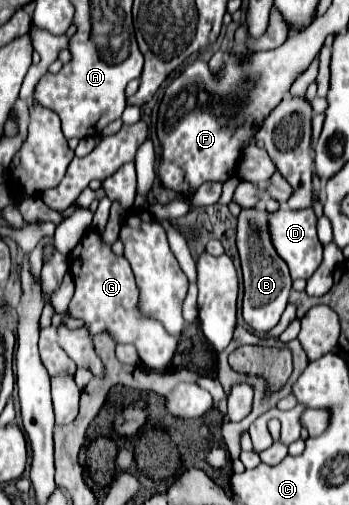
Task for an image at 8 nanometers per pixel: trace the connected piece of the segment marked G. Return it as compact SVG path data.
M87 231L79 245L69 255L69 271L75 279L75 295L69 303L71 317L77 317L85 323L103 321L107 331L117 343L133 343L137 353L149 369L163 371L175 357L179 339L169 335L165 327L155 319L145 319L137 311L137 297L139 289L133 279L133 271L125 257L115 257L111 247L103 245L99 233Z

